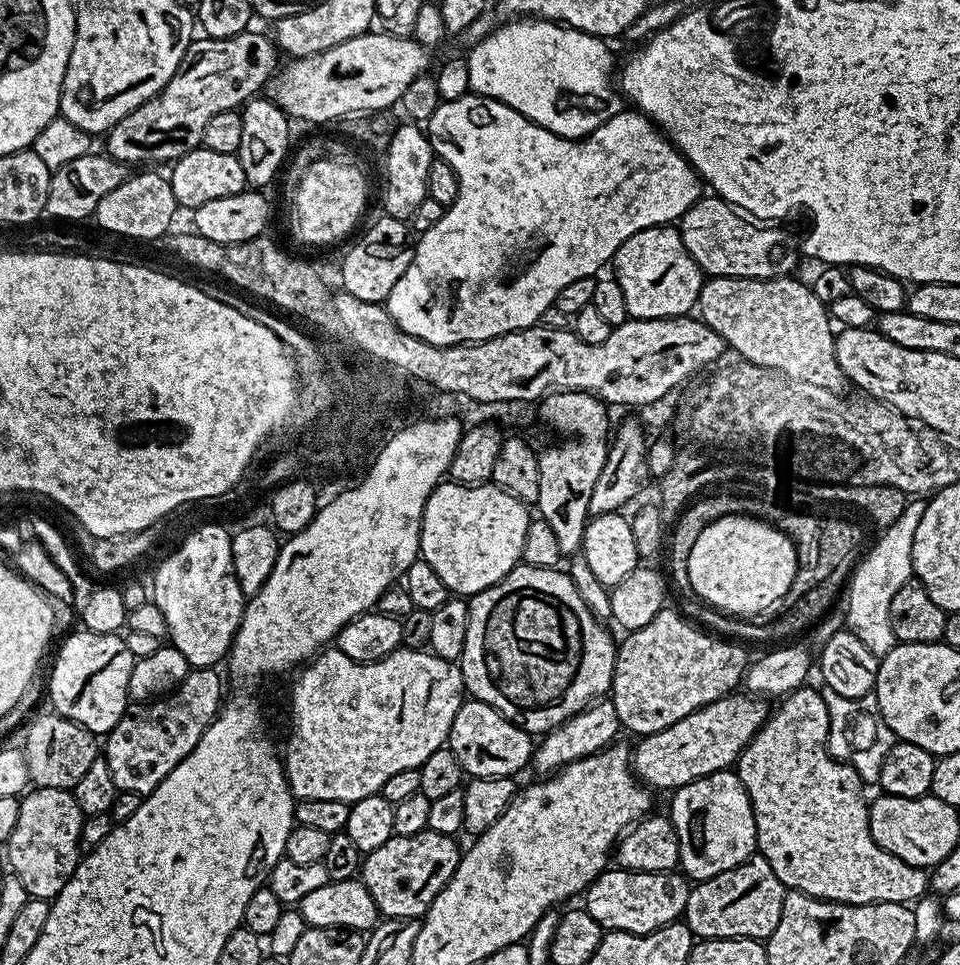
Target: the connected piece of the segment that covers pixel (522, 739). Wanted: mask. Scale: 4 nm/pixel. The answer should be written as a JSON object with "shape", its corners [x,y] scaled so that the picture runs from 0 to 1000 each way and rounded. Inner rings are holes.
{"shape":[[[484,724],[480,730],[477,740],[471,749],[471,755],[467,759],[465,768],[466,774],[471,776],[472,781],[477,785],[477,790],[489,805],[493,804],[532,804],[536,805],[538,800],[542,800],[546,795],[551,795],[556,783],[556,767],[545,754],[541,754],[535,748],[528,746],[523,739],[515,736],[501,725]]]}

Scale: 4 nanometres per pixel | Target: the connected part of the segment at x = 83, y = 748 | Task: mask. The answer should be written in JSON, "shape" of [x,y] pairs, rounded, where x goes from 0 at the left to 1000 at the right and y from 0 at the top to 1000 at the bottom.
{"shape":[[[51,740],[42,742],[29,754],[25,763],[23,778],[29,795],[30,809],[39,817],[69,817],[74,819],[90,802],[94,790],[102,785],[102,767],[97,760],[73,748],[67,742]]]}

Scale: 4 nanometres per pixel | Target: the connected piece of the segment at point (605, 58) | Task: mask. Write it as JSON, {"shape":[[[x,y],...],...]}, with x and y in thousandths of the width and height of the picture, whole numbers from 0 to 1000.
{"shape":[[[543,19],[540,21],[528,22],[524,27],[514,28],[513,32],[504,38],[503,41],[491,47],[492,55],[485,58],[488,63],[488,76],[490,77],[489,92],[495,98],[509,99],[519,106],[523,106],[527,110],[531,110],[535,114],[543,116],[549,124],[565,131],[569,135],[573,135],[582,141],[589,141],[592,145],[603,145],[613,141],[620,133],[627,131],[629,125],[638,120],[644,119],[648,114],[648,104],[645,98],[638,99],[638,91],[640,95],[640,70],[638,75],[638,54],[632,50],[630,42],[624,37],[616,37],[609,33],[603,33],[597,29],[590,29],[585,25],[579,24],[577,21],[565,21],[561,19]]]}

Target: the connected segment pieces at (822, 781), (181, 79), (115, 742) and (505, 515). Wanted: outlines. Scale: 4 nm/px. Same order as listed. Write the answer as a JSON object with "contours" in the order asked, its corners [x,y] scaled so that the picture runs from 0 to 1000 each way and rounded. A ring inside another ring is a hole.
{"contours":[[[[834,711],[811,726],[813,735],[805,737],[788,759],[765,799],[783,832],[788,853],[788,878],[791,886],[802,893],[806,906],[818,921],[839,924],[853,933],[868,933],[874,937],[945,937],[957,933],[968,923],[969,908],[956,897],[931,889],[906,864],[905,830],[900,830],[902,813],[895,802],[863,780],[865,740],[860,736],[857,716]]],[[[259,31],[238,41],[204,39],[196,47],[183,76],[164,99],[156,101],[131,122],[113,134],[111,161],[130,172],[167,172],[170,166],[182,168],[196,158],[209,152],[210,135],[223,118],[249,113],[264,103],[275,86],[278,88],[289,74],[290,47],[282,36]]],[[[200,692],[196,702],[173,721],[160,725],[134,728],[127,744],[110,761],[106,771],[106,787],[115,794],[115,806],[119,806],[122,821],[139,821],[146,826],[156,824],[163,816],[206,773],[206,765],[210,765],[214,756],[221,751],[230,733],[229,701],[225,692]]],[[[459,499],[455,502],[454,507],[448,512],[448,516],[442,525],[442,536],[438,538],[438,576],[449,587],[456,595],[456,599],[460,601],[467,609],[468,615],[474,616],[479,620],[491,620],[499,616],[502,611],[506,611],[510,607],[515,607],[523,599],[527,599],[527,595],[531,595],[531,591],[535,591],[538,585],[544,580],[544,566],[548,562],[548,549],[550,548],[550,540],[552,538],[551,523],[545,522],[538,514],[533,514],[526,506],[518,506],[511,499],[499,499],[493,502],[480,502],[474,499]]]]}

